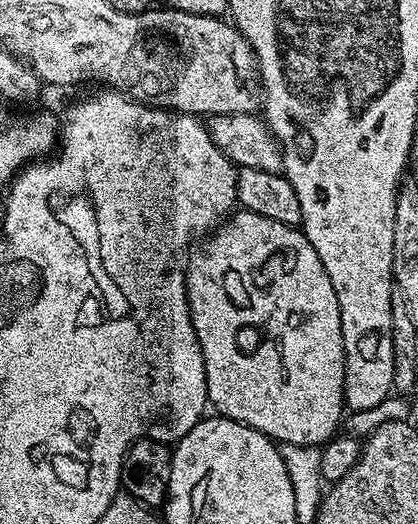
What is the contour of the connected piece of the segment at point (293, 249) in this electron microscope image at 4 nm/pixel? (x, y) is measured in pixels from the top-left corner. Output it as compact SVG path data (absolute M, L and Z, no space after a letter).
M241 207L232 214L233 218L212 234L213 238L194 255L189 266L184 266L185 298L189 301L189 314L195 329L197 342L203 355L205 382L207 383L207 401L218 414L233 421L242 421L259 432L267 434L279 443L317 447L328 442L336 432L335 427L341 421L341 412L346 412L345 403L345 348L341 339L341 312L335 287L327 279L327 271L315 255L315 247L305 238L298 226L281 223L279 219L269 219L267 215L257 215L255 211Z

